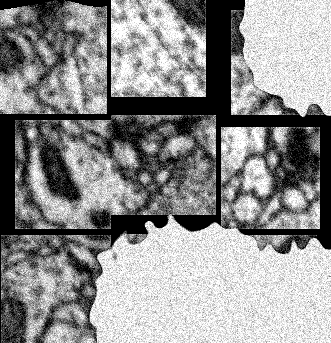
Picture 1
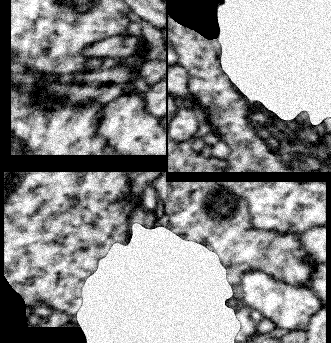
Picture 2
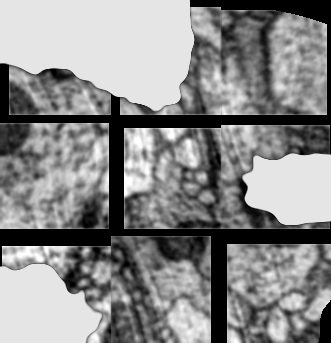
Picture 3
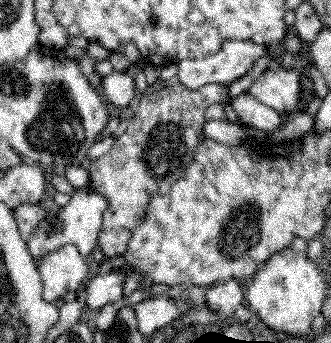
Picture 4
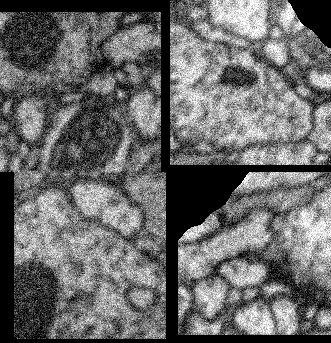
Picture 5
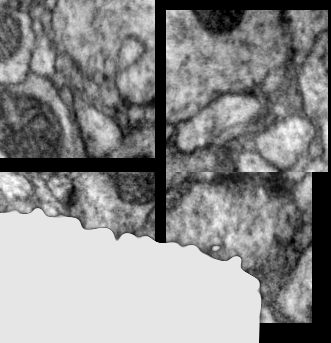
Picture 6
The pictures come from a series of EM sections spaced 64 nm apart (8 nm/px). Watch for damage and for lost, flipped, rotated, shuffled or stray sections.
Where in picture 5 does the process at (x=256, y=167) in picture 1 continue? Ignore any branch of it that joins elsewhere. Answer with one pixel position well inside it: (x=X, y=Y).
(x=257, y=319)

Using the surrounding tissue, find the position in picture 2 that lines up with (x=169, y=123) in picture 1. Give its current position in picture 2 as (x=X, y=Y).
(x=128, y=211)

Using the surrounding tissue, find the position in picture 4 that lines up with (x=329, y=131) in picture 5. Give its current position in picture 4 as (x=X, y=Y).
(x=112, y=272)

